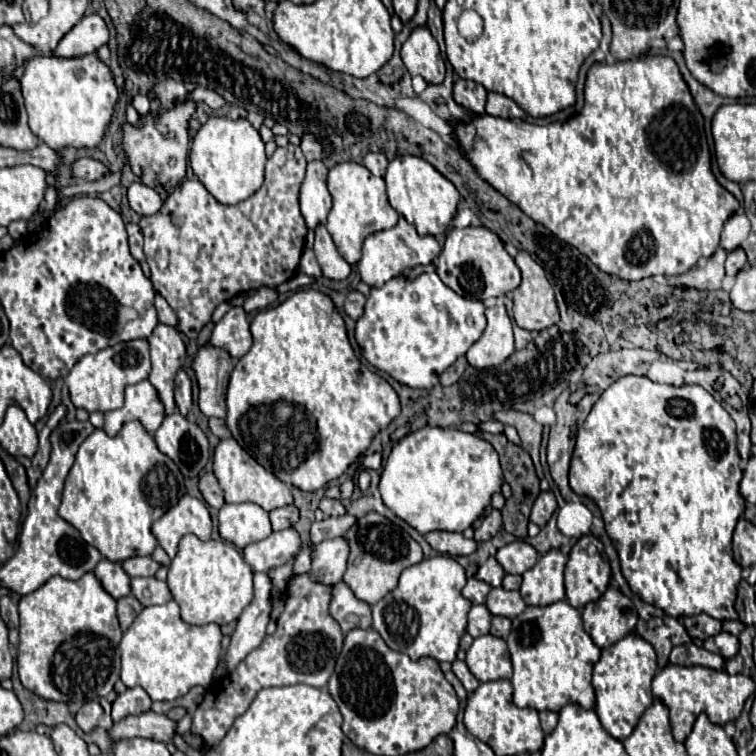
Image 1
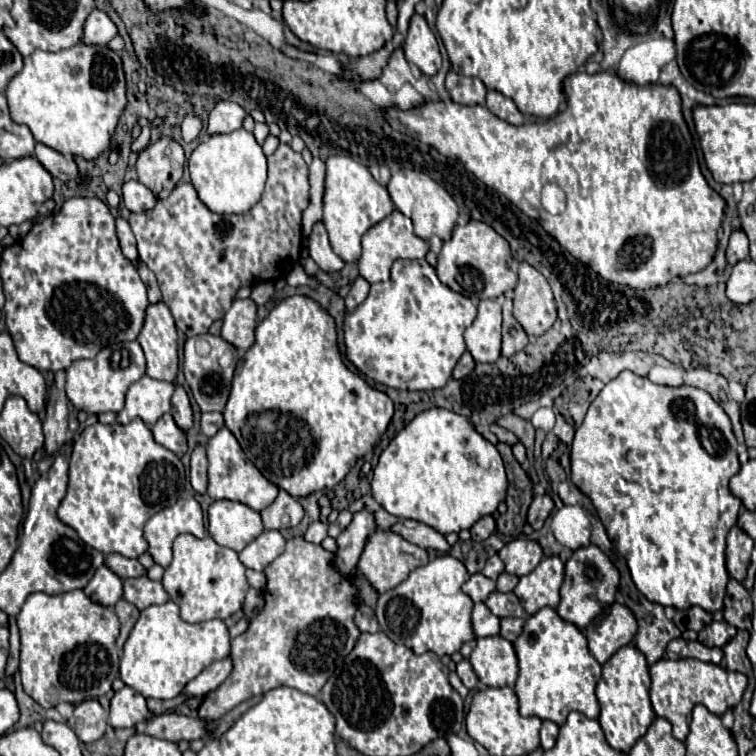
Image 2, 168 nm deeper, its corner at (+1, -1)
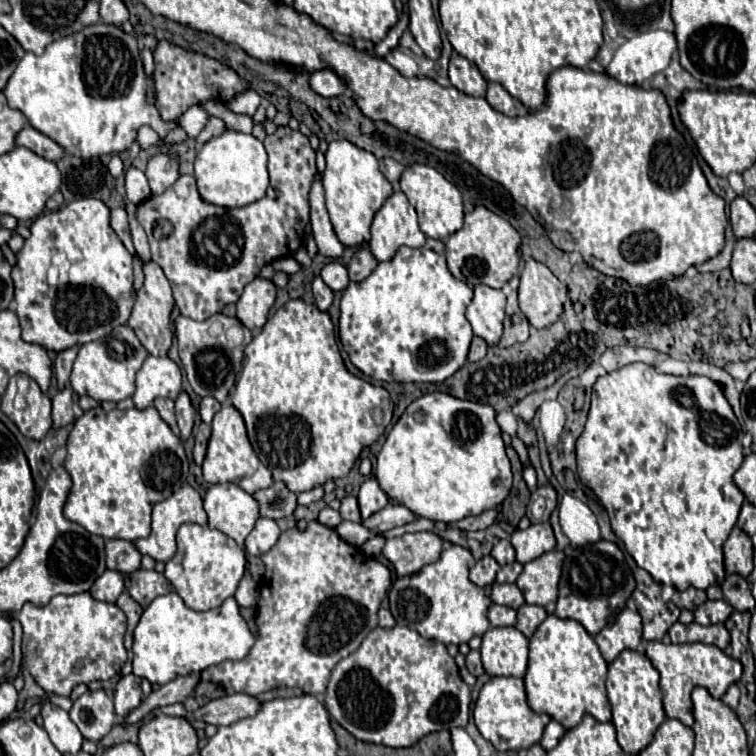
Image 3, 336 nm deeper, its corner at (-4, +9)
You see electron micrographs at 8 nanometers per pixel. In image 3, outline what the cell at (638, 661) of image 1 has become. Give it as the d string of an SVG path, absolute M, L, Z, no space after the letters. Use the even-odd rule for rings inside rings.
M626 650L612 664L608 664L606 690L612 706L612 724L618 732L618 744L628 754L640 754L642 748L646 748L646 744L650 744L650 740L654 738L658 726L666 720L658 680L658 670L640 652Z

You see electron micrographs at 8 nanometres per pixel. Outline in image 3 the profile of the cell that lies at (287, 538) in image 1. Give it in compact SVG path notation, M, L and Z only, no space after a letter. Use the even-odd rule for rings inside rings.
M260 518L254 526L254 530L246 538L246 552L248 556L262 556L266 554L280 536L280 528L274 520L270 518Z

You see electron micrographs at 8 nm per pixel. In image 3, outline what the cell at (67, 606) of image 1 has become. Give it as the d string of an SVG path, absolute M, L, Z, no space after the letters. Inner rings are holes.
M88 592L76 596L54 596L48 606L34 606L24 604L22 612L18 614L22 624L22 656L26 662L28 672L42 686L46 692L54 692L58 696L70 696L72 688L78 684L90 684L92 680L110 680L114 674L120 672L122 664L126 662L126 648L124 648L124 632L126 632L126 616L116 604L98 602Z

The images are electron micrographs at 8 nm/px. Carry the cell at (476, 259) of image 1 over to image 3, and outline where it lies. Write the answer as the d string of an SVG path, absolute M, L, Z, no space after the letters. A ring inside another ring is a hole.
M476 206L465 215L464 226L446 242L448 270L454 278L472 286L486 284L492 288L502 288L512 276L518 274L520 242L520 234L502 216L490 212L486 206Z

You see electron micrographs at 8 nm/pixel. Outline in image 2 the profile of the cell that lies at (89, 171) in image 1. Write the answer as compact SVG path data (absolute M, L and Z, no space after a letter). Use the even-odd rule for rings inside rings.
M45 144L35 146L35 158L43 164L43 168L51 176L55 176L59 180L73 180L79 176L79 166L73 158L63 156Z

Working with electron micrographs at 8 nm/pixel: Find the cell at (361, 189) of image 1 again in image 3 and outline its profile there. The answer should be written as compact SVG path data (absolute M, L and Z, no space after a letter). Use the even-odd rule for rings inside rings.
M336 140L328 144L324 170L326 208L338 240L344 246L366 246L370 240L370 222L386 198L394 192L392 184L382 176L378 160L372 152L362 150L348 140Z

